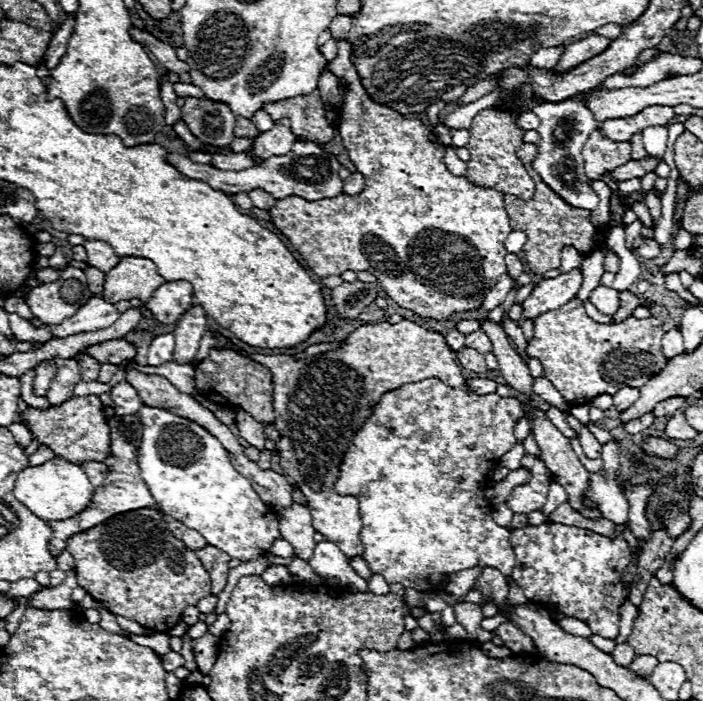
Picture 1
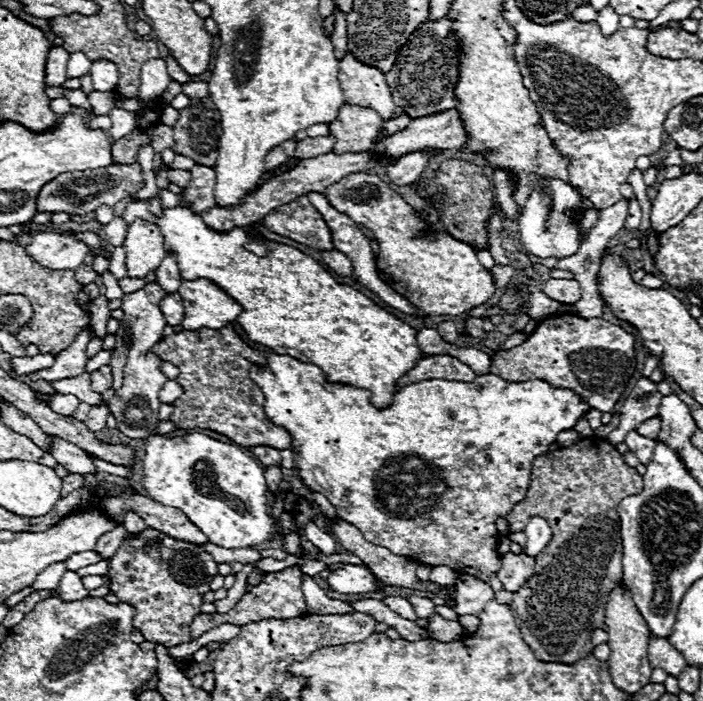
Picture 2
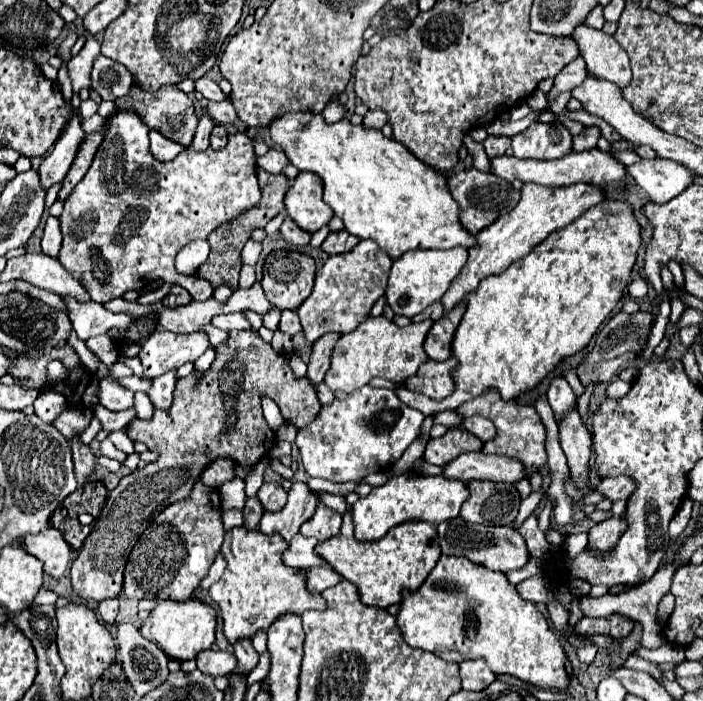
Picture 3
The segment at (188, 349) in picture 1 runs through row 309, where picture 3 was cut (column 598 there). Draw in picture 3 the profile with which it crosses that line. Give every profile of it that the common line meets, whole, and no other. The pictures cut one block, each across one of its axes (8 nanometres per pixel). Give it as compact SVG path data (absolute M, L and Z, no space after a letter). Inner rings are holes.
M524 184L520 202L514 206L514 210L500 216L494 224L486 226L480 234L476 234L476 246L472 246L464 270L458 274L456 280L452 280L450 288L440 300L444 312L452 310L458 302L466 300L466 296L478 288L480 280L484 280L490 274L500 274L512 262L516 262L516 258L524 258L524 254L530 254L532 248L540 244L550 232L568 226L570 222L580 218L580 214L584 214L588 208L596 206L602 200L604 194L596 186L574 184L568 188L548 188L540 184Z

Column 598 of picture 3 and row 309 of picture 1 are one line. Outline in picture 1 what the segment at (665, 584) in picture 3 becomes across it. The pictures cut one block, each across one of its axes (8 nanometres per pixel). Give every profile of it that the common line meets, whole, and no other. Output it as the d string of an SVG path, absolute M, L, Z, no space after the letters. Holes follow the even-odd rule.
M598 286L592 290L590 294L590 302L596 306L596 310L604 316L612 316L618 306L620 306L620 298L618 298L618 292L612 290L612 288L606 288L606 286Z

